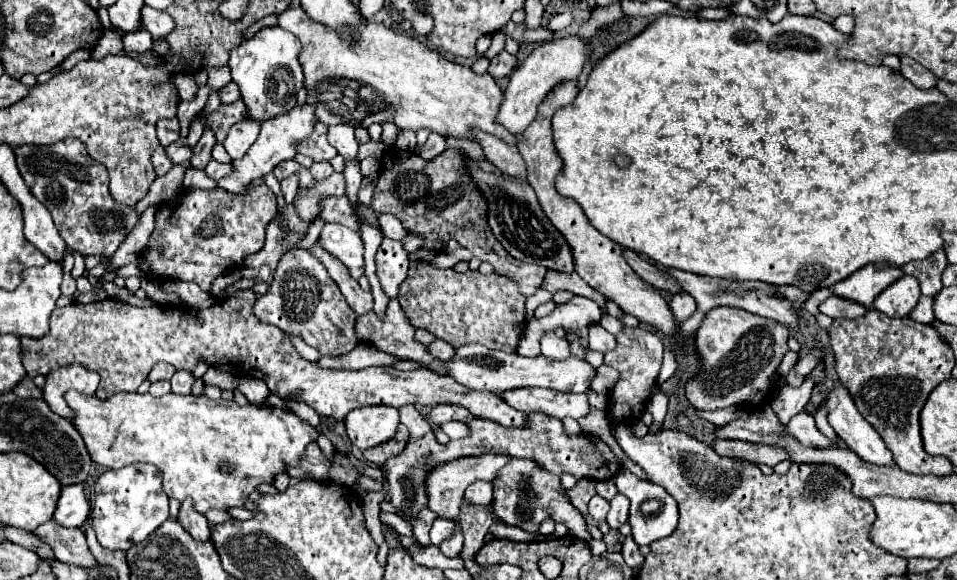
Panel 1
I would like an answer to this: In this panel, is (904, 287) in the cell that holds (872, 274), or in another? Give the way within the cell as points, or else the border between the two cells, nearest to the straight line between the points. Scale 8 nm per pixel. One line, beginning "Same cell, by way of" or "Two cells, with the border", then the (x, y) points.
Two cells, with the border (873, 308), (876, 297), (905, 274)

